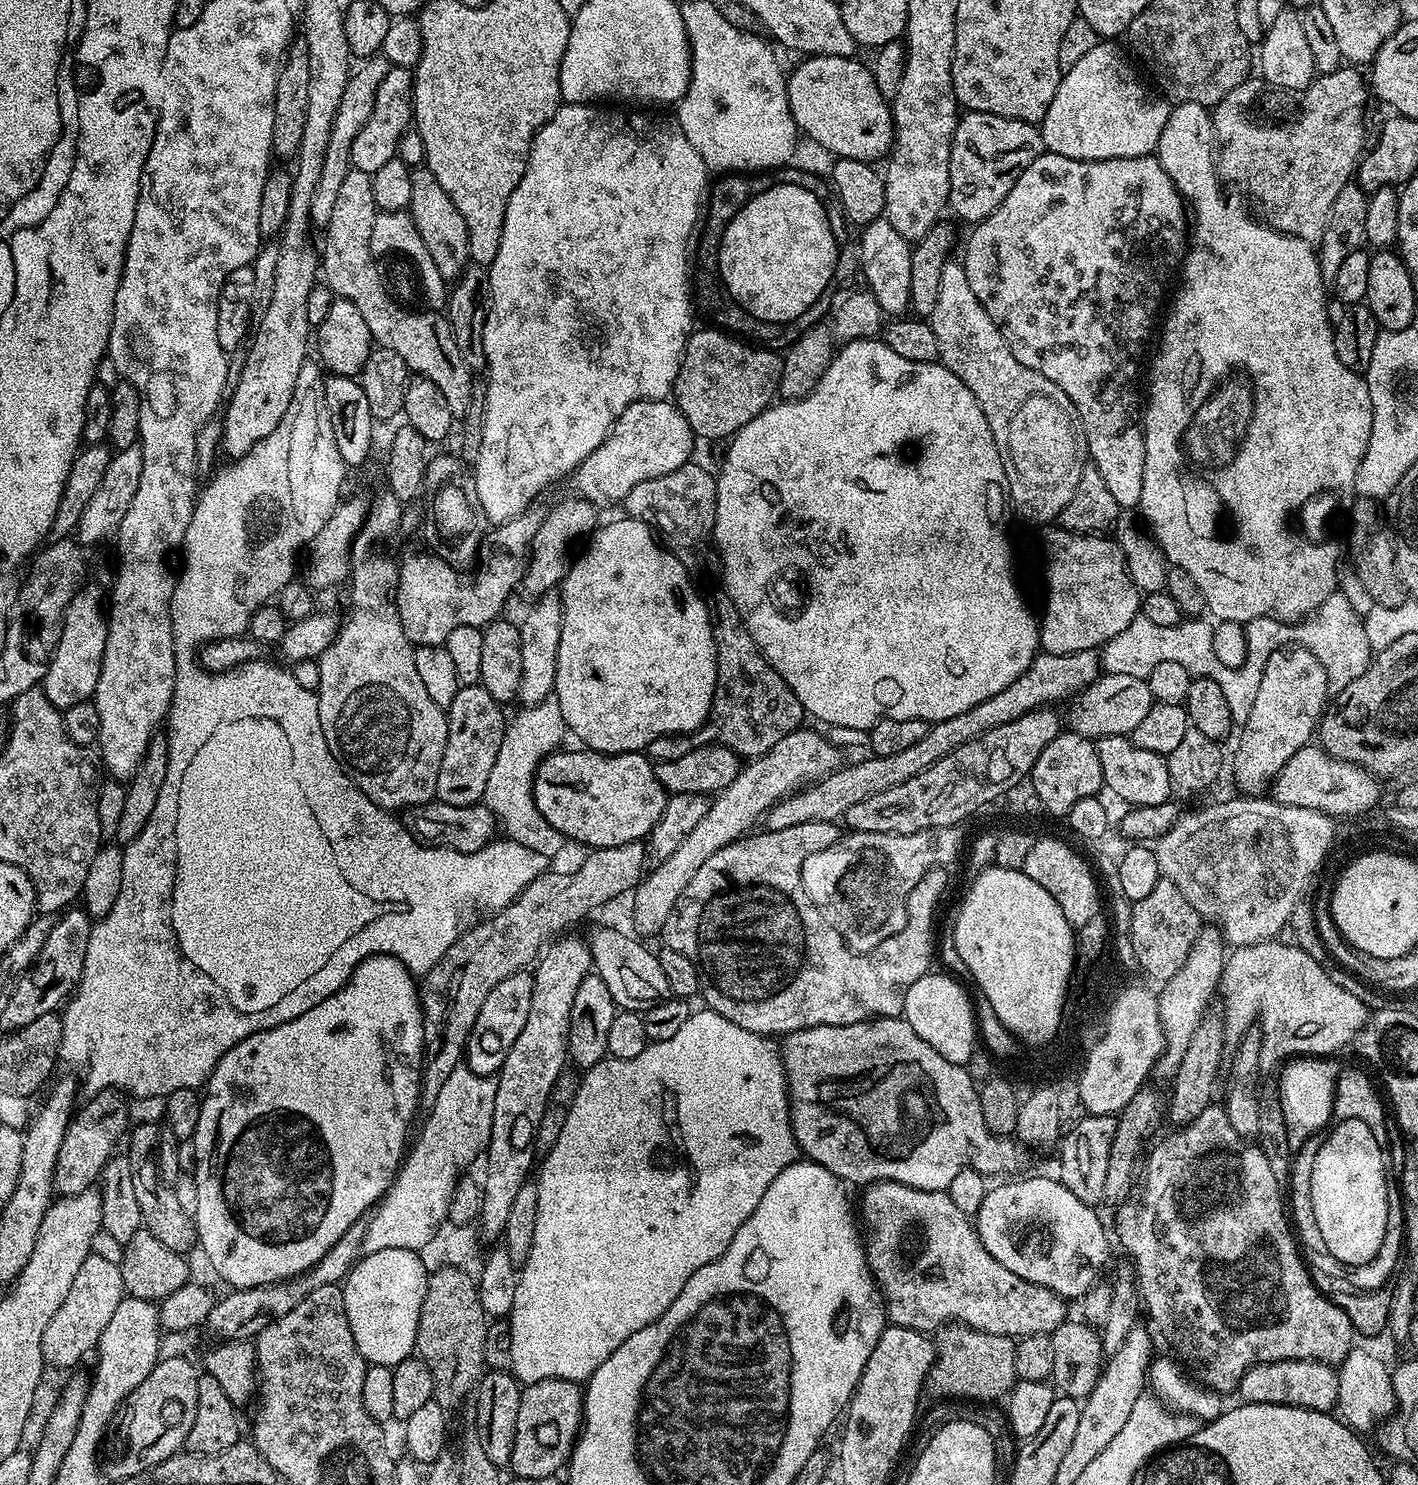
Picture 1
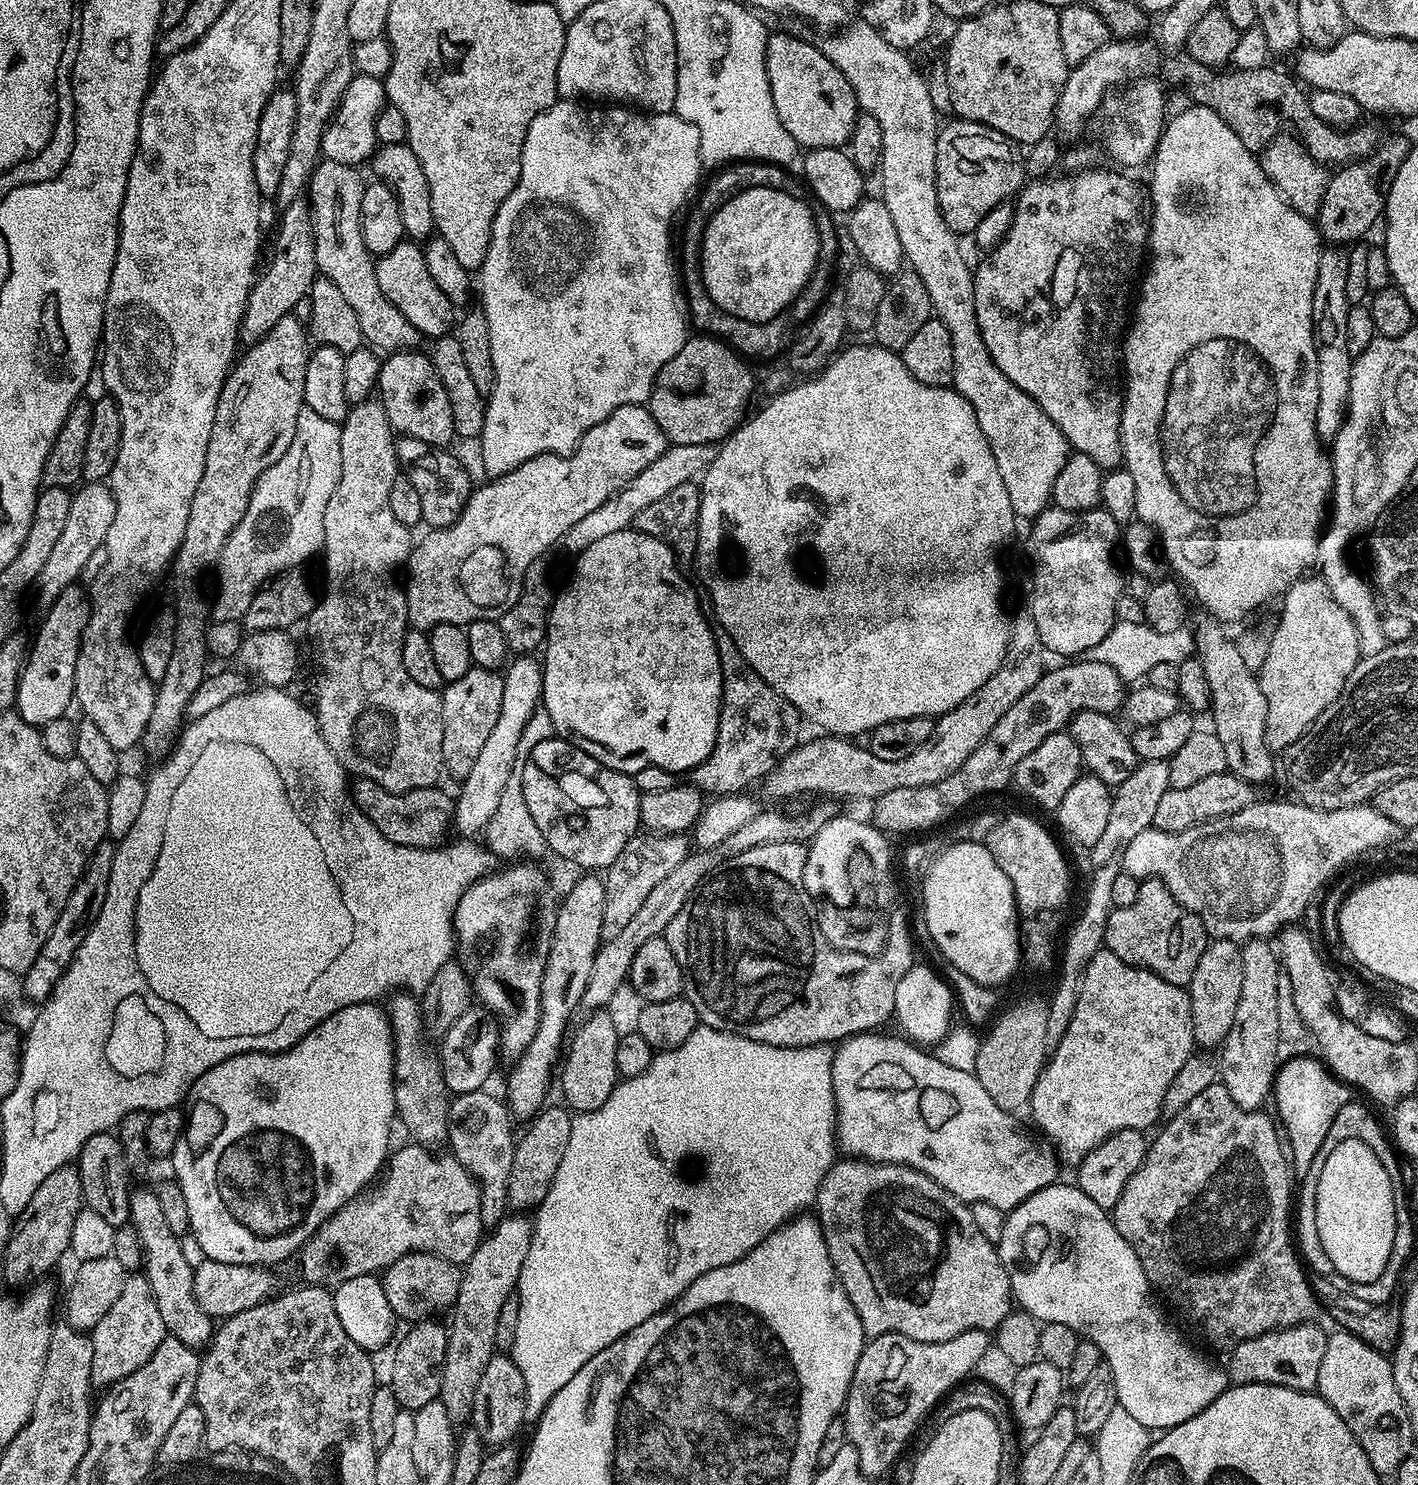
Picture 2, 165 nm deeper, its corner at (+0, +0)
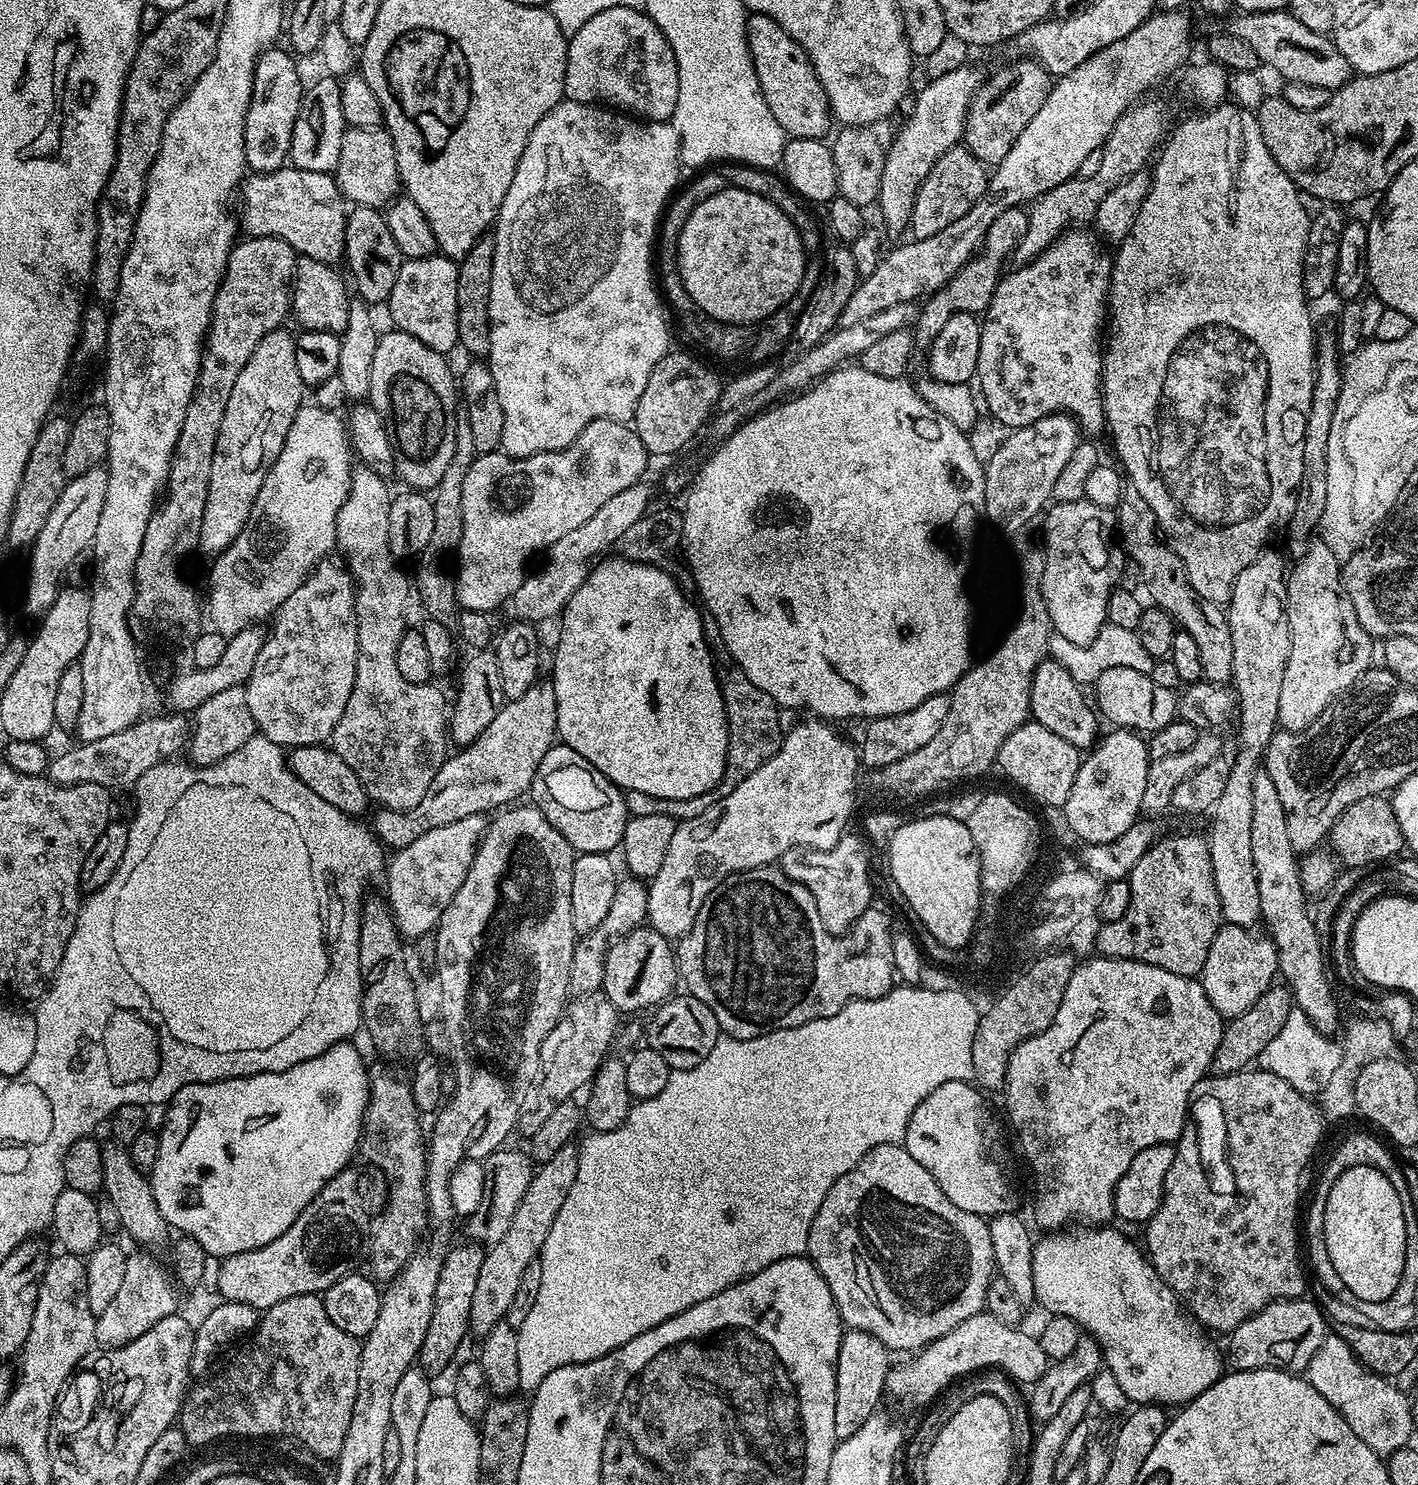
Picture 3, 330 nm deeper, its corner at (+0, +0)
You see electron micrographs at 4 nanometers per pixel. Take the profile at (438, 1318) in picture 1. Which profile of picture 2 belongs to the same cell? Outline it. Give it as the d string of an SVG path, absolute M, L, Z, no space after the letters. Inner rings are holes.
M411 1252L384 1269L382 1283L393 1314L401 1321L419 1322L439 1317L439 1312L447 1313L451 1309L458 1298L461 1275L461 1265L451 1264L433 1252Z

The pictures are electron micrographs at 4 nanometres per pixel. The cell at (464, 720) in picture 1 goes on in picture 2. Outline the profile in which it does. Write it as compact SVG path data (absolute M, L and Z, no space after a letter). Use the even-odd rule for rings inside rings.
M473 667L462 678L451 681L443 689L440 701L442 702L442 758L444 759L443 771L448 772L462 782L466 774L470 774L478 753L486 738L498 723L498 710L502 710L503 675L491 668Z

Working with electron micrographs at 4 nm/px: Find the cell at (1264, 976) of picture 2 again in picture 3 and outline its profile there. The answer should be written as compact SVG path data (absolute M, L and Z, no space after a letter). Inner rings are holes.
M1271 550L1258 553L1250 566L1238 574L1226 605L1234 642L1230 684L1238 697L1240 749L1232 760L1226 790L1222 790L1222 798L1218 798L1210 813L1212 836L1207 837L1207 842L1223 923L1249 930L1255 929L1255 924L1259 925L1262 920L1254 854L1250 850L1250 824L1254 822L1252 777L1261 767L1272 735L1278 731L1278 697L1282 691L1282 674L1286 674L1286 662L1290 658L1288 577L1286 564L1284 568L1285 557L1281 556Z

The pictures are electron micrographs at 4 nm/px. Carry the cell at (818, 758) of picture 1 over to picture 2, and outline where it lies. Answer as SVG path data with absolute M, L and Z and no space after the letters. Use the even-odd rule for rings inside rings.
M1024 606L1013 615L1007 653L1003 666L986 681L981 688L974 690L966 702L954 710L945 712L935 721L926 746L914 750L910 758L898 758L898 762L885 762L878 758L867 746L858 745L848 738L831 734L817 735L817 740L805 739L796 745L794 751L786 754L768 771L762 781L764 792L776 800L786 796L798 796L802 792L825 792L825 797L840 800L868 800L874 802L882 794L899 788L917 788L942 782L964 765L966 758L982 746L982 742L998 726L998 720L1010 710L1014 703L1044 676L1048 651L1039 637L1031 607Z

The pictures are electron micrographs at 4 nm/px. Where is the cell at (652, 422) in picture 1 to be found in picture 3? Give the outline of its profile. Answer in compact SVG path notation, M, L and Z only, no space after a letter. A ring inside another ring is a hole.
M595 420L590 422L590 426L586 426L586 430L582 430L582 434L578 434L578 438L574 438L574 442L570 442L570 446L566 446L561 452L539 452L533 456L515 457L508 456L503 450L497 450L477 455L466 473L465 482L462 483L462 536L458 547L460 565L454 568L457 605L461 609L487 614L494 613L495 608L503 609L511 600L514 590L518 590L518 586L522 586L526 569L529 567L529 565L527 566L528 559L535 552L543 553L554 542L558 542L558 538L570 534L570 530L582 526L582 522L586 522L593 516L598 511L598 506L603 506L608 499L614 498L614 494L622 494L622 490L641 483L643 476L640 475L647 470L648 463L650 463L650 457L642 446L642 438L638 438L635 427L619 420Z

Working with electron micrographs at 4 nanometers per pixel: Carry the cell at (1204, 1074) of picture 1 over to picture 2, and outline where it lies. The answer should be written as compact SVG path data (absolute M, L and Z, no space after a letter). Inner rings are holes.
M1209 939L1194 978L1188 983L1188 997L1192 1011L1192 1038L1201 1049L1216 1050L1223 1044L1230 1026L1234 1026L1234 1014L1238 1011L1238 998L1242 998L1242 954L1235 940Z

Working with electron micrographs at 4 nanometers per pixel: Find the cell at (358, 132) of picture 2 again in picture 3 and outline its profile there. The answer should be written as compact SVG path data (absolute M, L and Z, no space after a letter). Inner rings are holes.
M328 74L322 76L321 80L305 87L298 118L294 122L288 159L294 168L335 173L338 157L342 154L342 138L346 131L342 114L341 81Z

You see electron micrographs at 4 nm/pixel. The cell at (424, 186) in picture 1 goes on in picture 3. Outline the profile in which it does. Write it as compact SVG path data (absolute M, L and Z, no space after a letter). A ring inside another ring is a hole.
M349 127L342 138L342 154L338 157L338 166L335 170L336 185L344 195L349 205L362 208L379 208L392 203L401 191L400 171L398 170L398 158L394 154L394 142L390 134L383 128L354 128Z

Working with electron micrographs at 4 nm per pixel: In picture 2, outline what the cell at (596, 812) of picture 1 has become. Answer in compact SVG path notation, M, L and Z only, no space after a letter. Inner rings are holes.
M551 739L538 741L518 772L530 818L542 830L549 853L569 859L583 870L606 870L641 827L642 793L629 773L603 767L570 742Z

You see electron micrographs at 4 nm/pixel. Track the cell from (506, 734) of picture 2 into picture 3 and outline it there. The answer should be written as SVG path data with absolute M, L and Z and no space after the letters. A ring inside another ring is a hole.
M483 815L458 818L458 822L450 822L450 826L426 830L422 838L414 838L410 846L399 849L393 855L396 857L387 861L386 903L401 937L415 941L429 935L439 924L446 906L450 906L454 894L458 894L458 886L462 886L462 882L466 882L466 874L470 874L485 831Z

